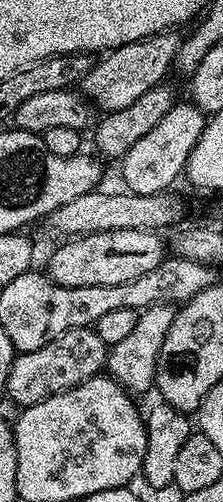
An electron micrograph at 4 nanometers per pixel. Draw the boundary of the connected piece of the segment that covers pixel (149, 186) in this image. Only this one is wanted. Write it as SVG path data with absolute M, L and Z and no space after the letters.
M178 103L163 115L163 120L152 128L143 139L137 140L131 151L121 158L119 168L121 177L125 180L124 188L135 195L155 195L172 190L173 185L185 172L185 164L199 143L199 135L203 135L207 117L192 103Z

